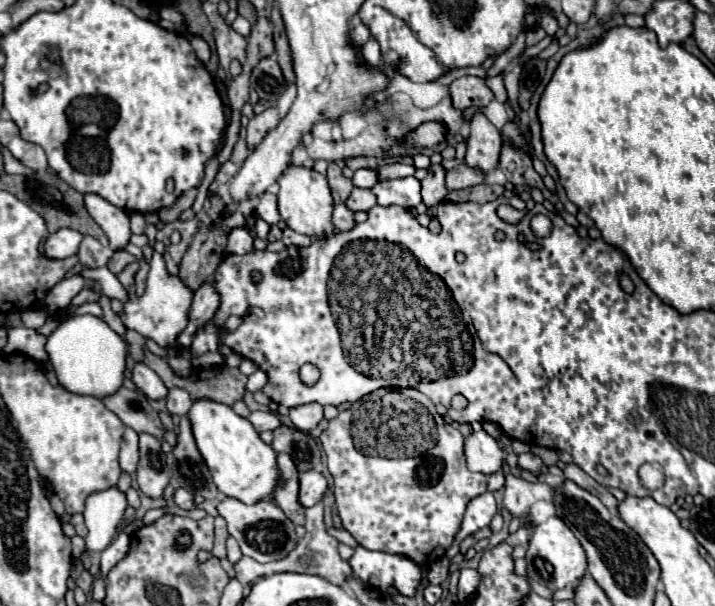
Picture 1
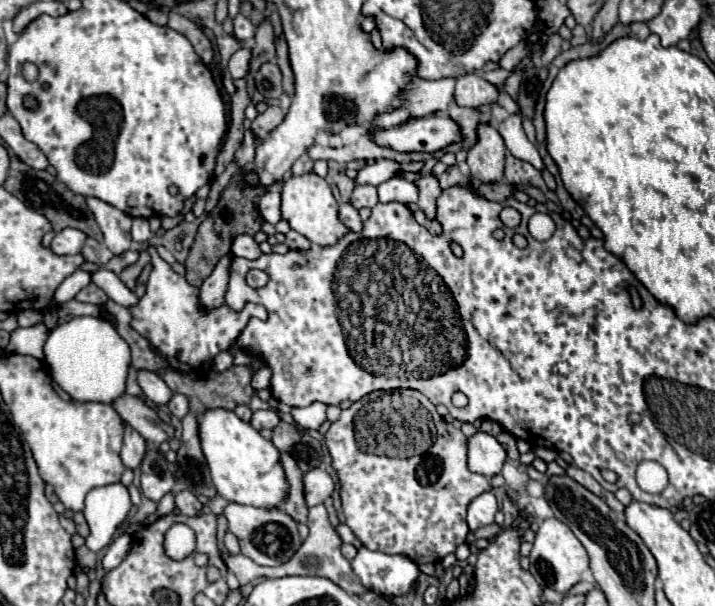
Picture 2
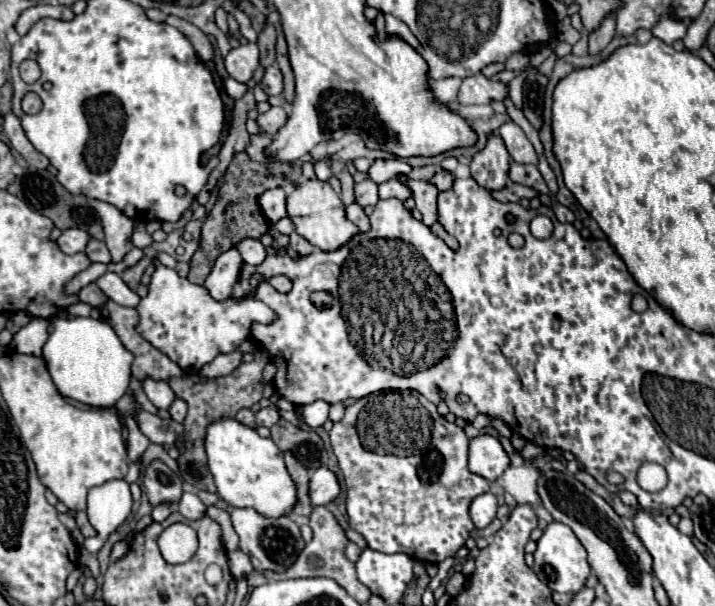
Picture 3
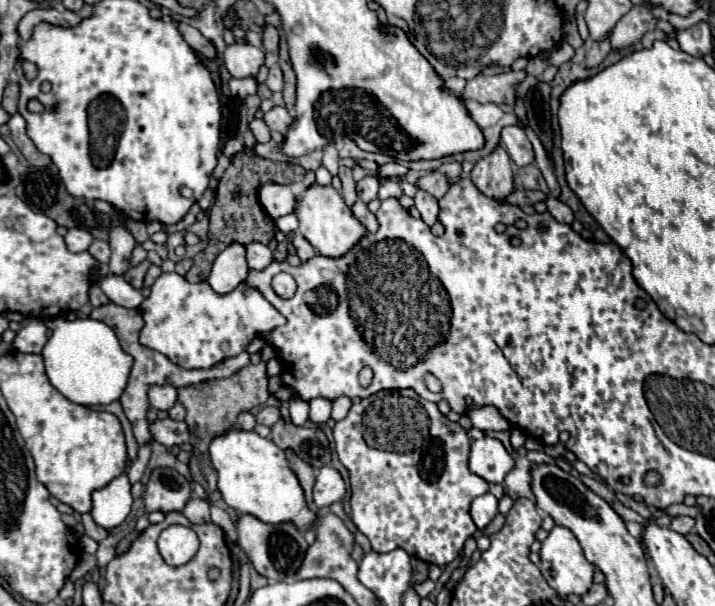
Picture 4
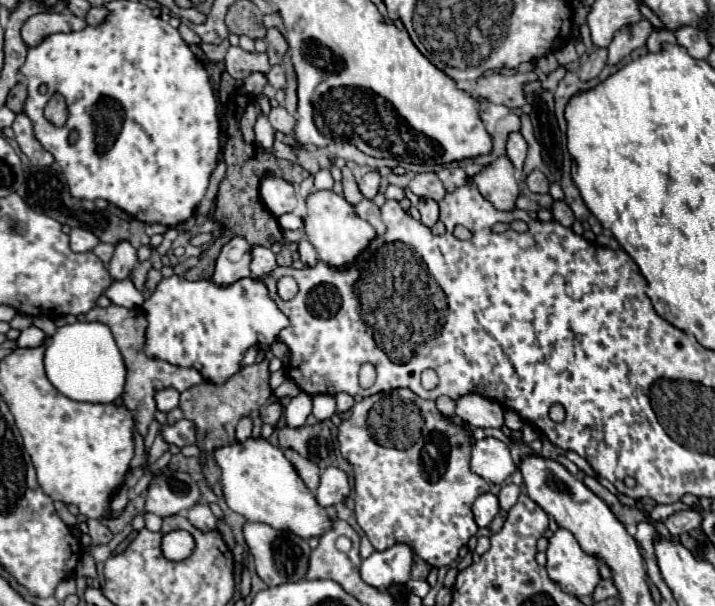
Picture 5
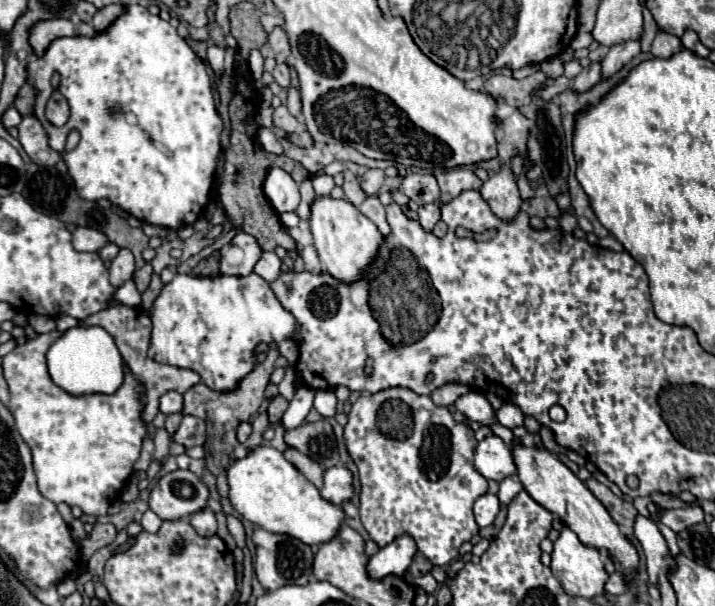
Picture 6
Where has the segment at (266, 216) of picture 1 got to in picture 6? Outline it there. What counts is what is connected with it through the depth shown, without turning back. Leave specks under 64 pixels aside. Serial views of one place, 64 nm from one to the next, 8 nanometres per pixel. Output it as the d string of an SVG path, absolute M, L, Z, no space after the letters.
M272 168L264 180L264 194L278 214L294 212L300 202L298 184L280 168Z

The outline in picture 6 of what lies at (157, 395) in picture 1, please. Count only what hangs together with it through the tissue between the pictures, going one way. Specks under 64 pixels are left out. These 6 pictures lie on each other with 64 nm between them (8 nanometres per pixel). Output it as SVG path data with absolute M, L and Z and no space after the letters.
M166 392L160 398L160 412L172 414L172 412L180 412L180 410L182 410L182 394L178 394L178 392Z

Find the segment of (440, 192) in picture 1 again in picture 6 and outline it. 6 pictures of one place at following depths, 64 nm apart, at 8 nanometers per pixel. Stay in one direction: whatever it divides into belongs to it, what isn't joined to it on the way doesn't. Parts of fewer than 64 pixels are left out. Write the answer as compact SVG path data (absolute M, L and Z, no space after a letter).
M424 204L418 208L418 222L426 228L426 230L432 230L434 224L440 220L440 206L438 204Z

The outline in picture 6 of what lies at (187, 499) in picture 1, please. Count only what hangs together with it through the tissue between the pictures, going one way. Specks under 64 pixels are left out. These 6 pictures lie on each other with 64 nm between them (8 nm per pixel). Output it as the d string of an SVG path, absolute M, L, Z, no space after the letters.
M204 508L204 512L194 512L188 522L194 526L194 530L200 536L212 536L216 534L216 518L214 512L210 508Z

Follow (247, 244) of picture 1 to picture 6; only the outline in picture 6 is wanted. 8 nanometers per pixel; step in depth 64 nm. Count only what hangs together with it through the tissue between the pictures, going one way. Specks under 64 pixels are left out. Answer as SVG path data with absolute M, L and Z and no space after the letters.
M262 252L260 260L256 262L254 272L258 276L262 276L266 282L272 282L278 278L280 274L280 258L274 252Z

